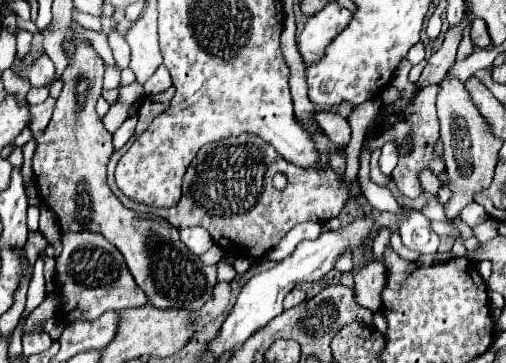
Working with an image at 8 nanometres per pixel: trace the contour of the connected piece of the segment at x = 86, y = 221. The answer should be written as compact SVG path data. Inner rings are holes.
M75 34L67 36L63 40L71 42L75 46L73 56L69 56L69 64L59 76L63 82L63 92L55 102L53 118L49 126L45 128L43 134L35 138L35 154L33 154L33 172L35 172L35 182L37 190L41 184L41 198L45 196L45 204L57 214L61 230L63 232L79 232L83 228L91 232L101 232L111 244L117 246L117 250L125 256L125 262L129 264L129 272L135 278L137 286L145 292L145 296L153 302L155 308L181 308L183 304L205 304L211 298L213 286L215 286L215 266L205 266L199 256L195 256L181 240L179 240L179 230L171 228L167 220L151 216L151 214L139 214L129 208L125 208L119 198L111 192L107 186L107 162L113 154L113 136L103 128L101 118L95 112L95 104L101 96L101 86L103 86L103 70L105 64L99 58L99 54L93 50L93 46Z

